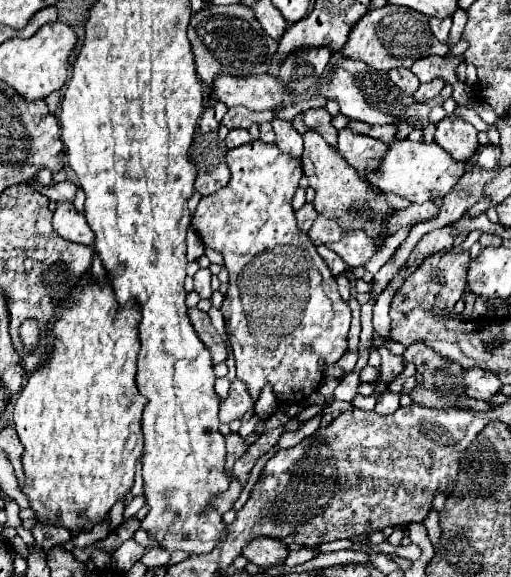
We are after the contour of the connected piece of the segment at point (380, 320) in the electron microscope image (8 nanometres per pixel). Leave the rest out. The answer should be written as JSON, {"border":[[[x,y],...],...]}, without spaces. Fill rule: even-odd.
{"border":[[[385,289],[373,307],[375,333],[385,341],[391,341],[391,337],[389,337],[389,331],[391,331],[389,329],[389,305],[391,305],[391,293],[387,293],[387,289]]]}

